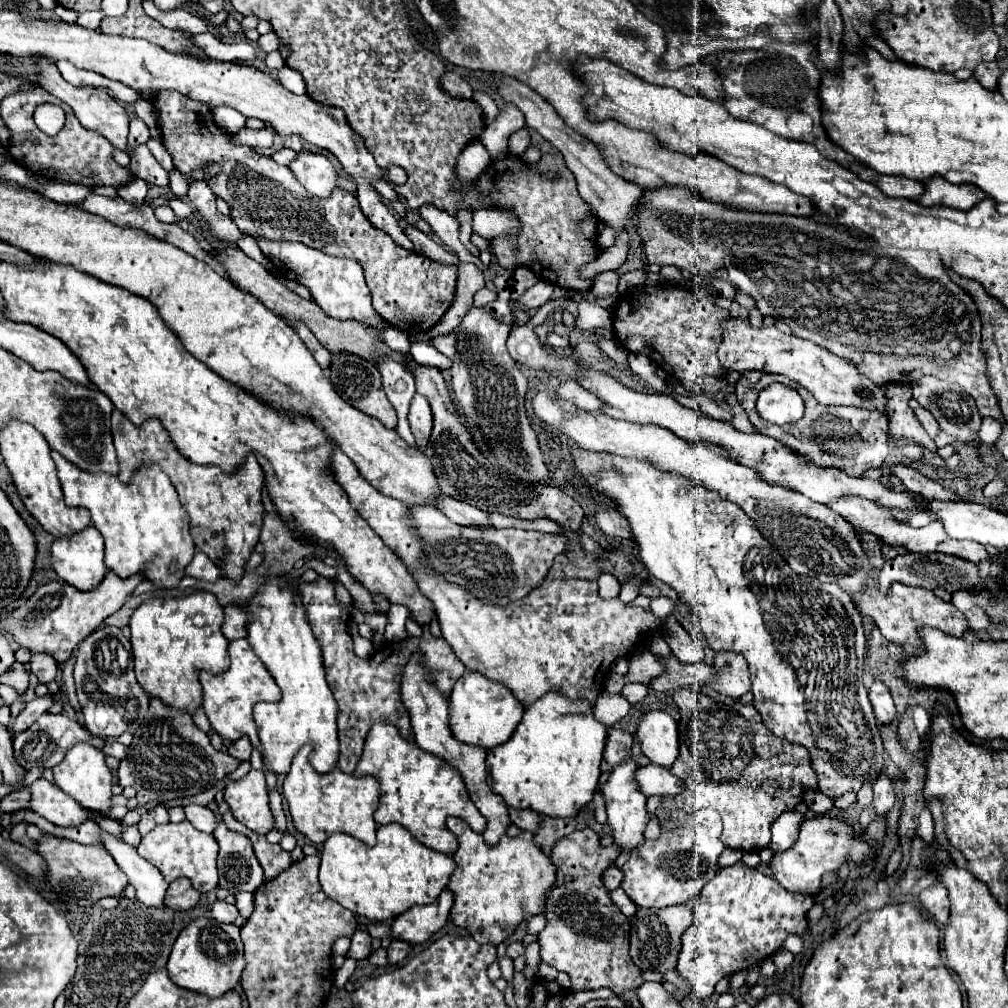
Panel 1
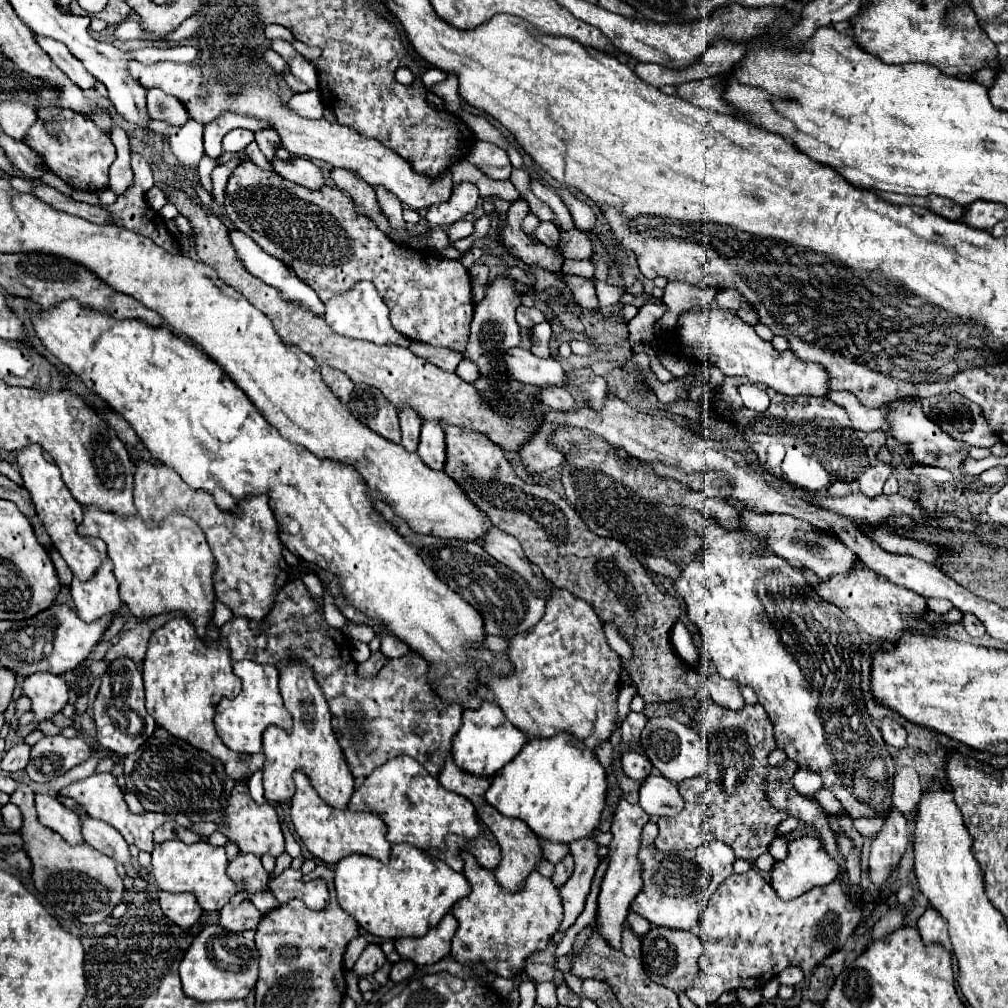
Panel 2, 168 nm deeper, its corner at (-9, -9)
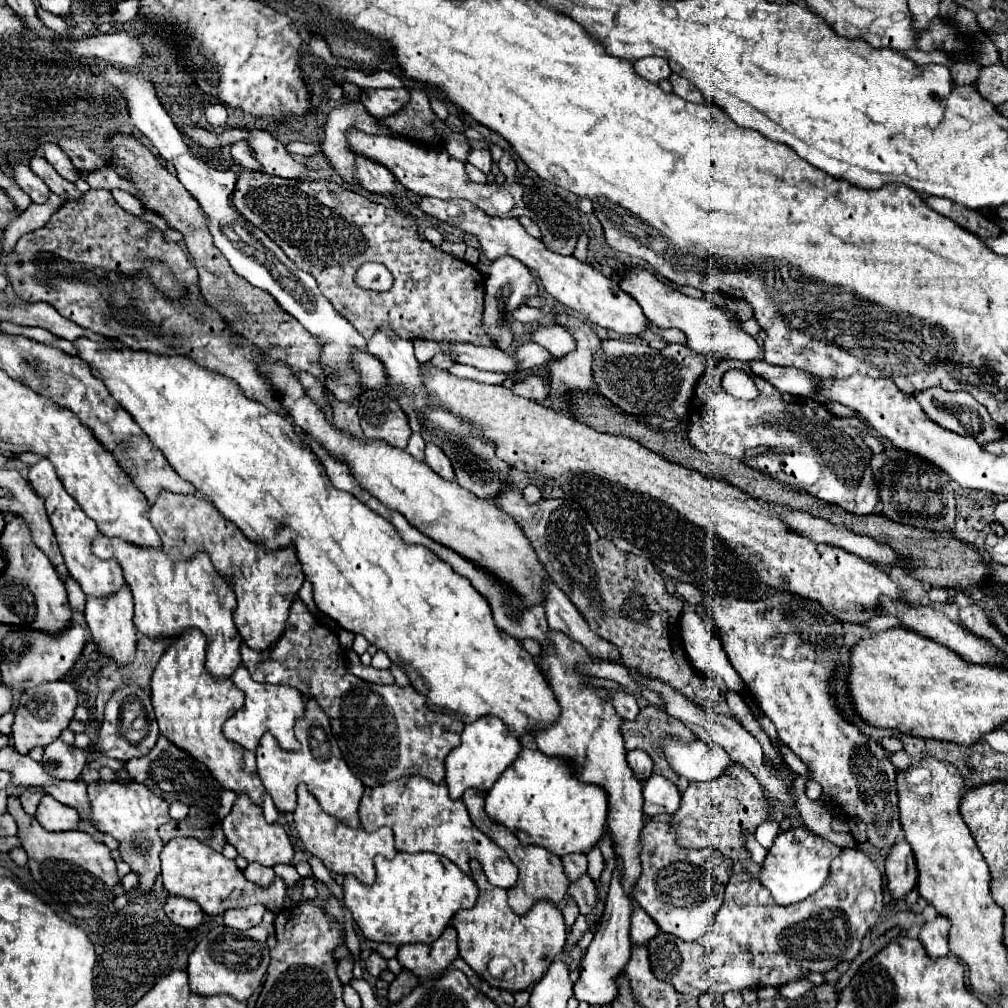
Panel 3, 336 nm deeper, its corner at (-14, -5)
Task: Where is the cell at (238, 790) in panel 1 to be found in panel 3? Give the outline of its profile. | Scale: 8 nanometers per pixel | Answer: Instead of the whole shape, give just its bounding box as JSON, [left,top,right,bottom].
[223,793,293,865]

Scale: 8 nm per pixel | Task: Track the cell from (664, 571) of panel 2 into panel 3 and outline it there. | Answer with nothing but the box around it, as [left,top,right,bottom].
[673,579,701,603]

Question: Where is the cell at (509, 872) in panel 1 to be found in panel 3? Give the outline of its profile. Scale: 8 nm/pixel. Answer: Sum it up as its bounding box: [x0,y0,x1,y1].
[453,859,565,991]

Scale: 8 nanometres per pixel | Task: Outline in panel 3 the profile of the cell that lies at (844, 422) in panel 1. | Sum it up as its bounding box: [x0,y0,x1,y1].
[689,365,881,515]

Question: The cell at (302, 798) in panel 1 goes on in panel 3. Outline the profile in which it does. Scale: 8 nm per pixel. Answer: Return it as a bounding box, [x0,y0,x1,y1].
[293,783,397,885]

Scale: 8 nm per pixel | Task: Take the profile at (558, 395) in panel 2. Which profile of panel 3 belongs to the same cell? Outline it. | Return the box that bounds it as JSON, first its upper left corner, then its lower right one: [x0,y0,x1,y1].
[511,375,549,403]

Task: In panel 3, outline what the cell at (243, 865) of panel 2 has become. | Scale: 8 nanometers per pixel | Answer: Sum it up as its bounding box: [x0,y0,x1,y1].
[243,863,275,887]

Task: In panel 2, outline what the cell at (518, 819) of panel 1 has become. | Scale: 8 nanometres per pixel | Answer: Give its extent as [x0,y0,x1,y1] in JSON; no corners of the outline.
[540,839,570,865]

